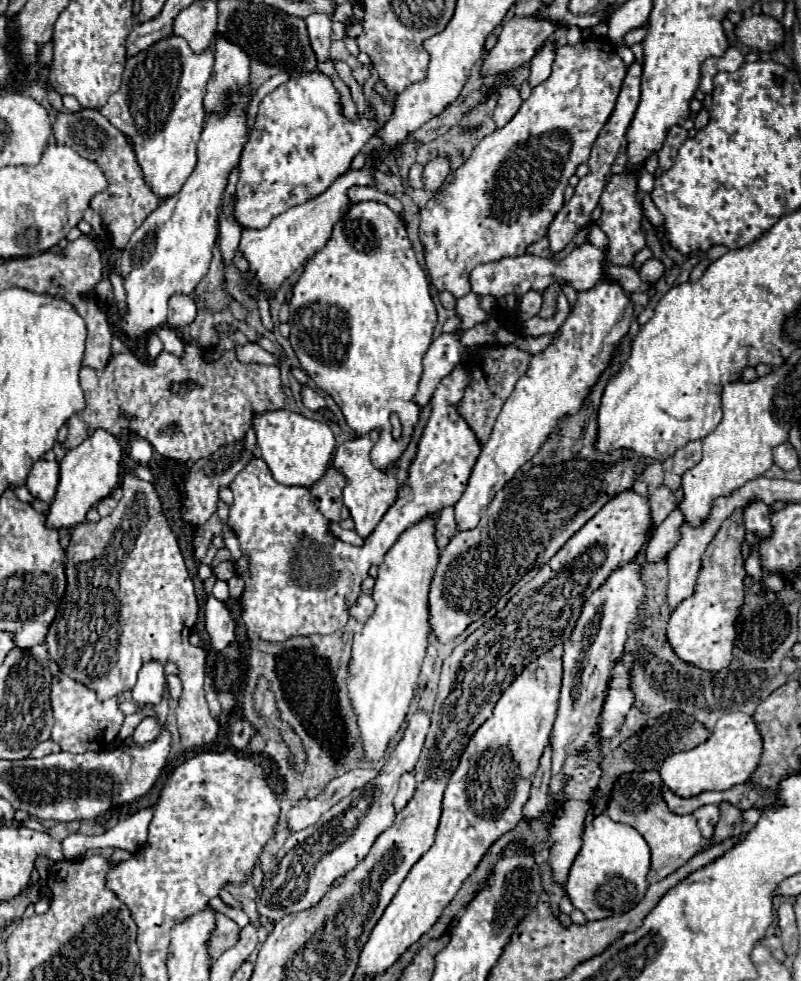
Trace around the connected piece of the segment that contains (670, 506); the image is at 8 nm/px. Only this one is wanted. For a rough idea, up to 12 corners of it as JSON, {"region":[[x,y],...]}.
{"region":[[660,485],[650,495],[652,521],[658,527],[676,507],[674,491]]}

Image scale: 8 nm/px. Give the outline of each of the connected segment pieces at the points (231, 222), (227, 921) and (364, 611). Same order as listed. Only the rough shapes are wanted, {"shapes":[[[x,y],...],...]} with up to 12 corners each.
{"shapes":[[[238,167],[232,171],[224,211],[220,217],[218,249],[222,263],[234,261],[242,227],[236,223],[234,185]],[[214,911],[216,927],[208,939],[208,955],[216,961],[240,941],[240,927]],[[362,593],[350,615],[366,623],[374,613],[374,599]]]}

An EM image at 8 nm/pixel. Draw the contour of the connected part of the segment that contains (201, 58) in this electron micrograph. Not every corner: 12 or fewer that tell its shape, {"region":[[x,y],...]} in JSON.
{"region":[[170,35],[98,109],[144,181],[176,195],[198,161],[212,47]]}

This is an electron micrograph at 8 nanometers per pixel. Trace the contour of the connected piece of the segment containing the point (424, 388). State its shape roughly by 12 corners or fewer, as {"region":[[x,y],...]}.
{"region":[[442,333],[424,355],[414,403],[424,407],[462,361],[458,333]]}

